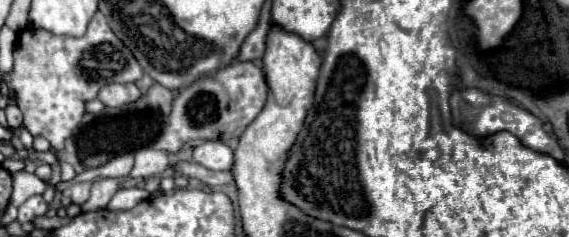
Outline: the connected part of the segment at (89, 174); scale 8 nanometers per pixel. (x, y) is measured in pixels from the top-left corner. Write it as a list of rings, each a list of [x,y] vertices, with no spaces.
[[[127,153],[127,155],[121,155],[121,157],[111,159],[109,163],[101,165],[101,167],[87,169],[85,173],[77,175],[71,183],[59,183],[57,187],[59,187],[59,191],[63,191],[63,189],[67,189],[67,187],[73,185],[73,183],[79,183],[79,181],[93,181],[93,179],[97,179],[97,177],[127,177],[127,175],[131,173],[131,169],[133,169],[133,155]]]

